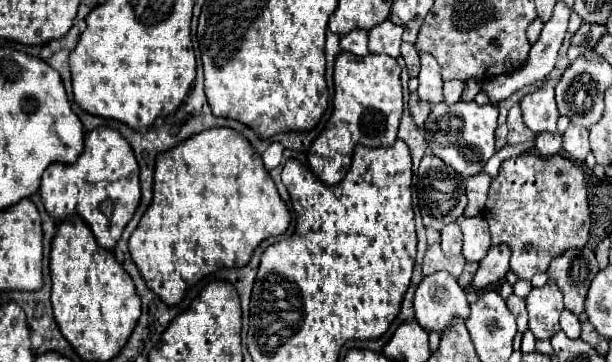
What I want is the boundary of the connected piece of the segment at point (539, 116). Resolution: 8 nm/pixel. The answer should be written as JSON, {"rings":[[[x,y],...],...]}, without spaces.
{"rings":[[[545,80],[545,84],[521,100],[521,112],[527,128],[531,128],[535,134],[539,132],[553,132],[557,128],[557,104],[555,104],[555,82],[557,80]]]}

